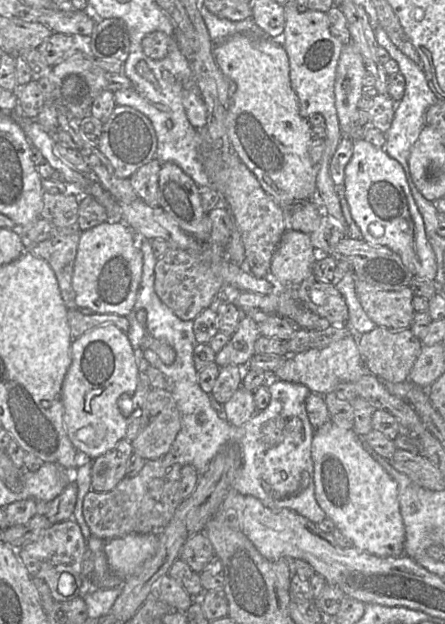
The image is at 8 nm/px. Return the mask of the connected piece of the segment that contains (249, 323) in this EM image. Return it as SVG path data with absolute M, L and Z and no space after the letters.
M242 314L237 330L216 353L214 361L219 367L229 364L248 365L249 360L256 354L254 344L260 335L257 322L251 316Z

